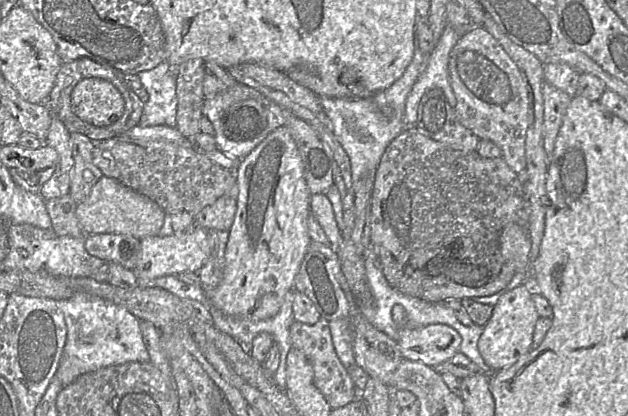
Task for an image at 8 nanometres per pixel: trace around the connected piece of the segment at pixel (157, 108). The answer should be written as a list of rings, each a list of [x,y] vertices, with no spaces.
[[[164,60],[153,69],[144,70],[137,76],[149,94],[138,125],[175,126],[178,99],[175,76],[168,61]]]

